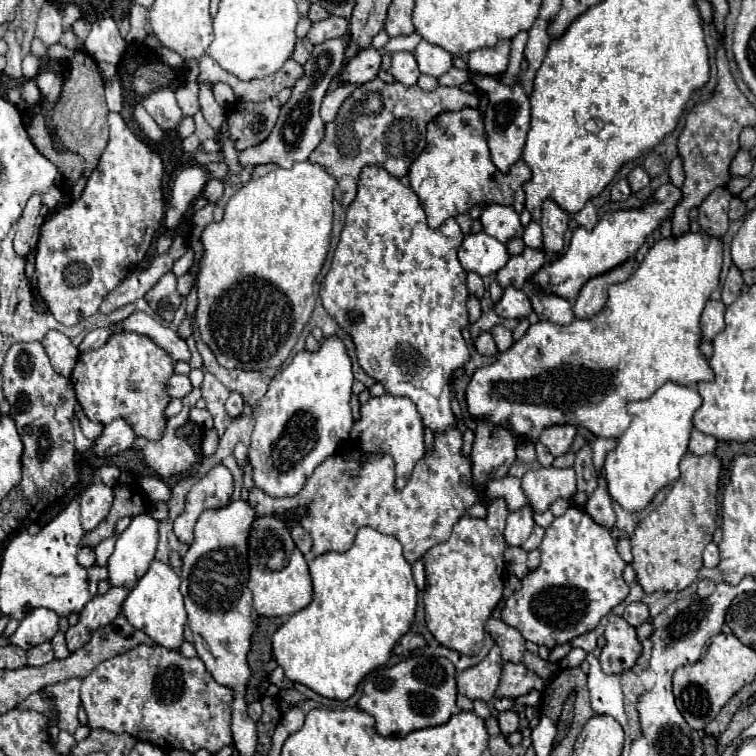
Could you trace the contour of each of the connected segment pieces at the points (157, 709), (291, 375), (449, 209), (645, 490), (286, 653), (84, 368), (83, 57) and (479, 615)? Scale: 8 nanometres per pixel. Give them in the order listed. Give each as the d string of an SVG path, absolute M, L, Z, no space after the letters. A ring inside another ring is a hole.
M140 644L136 646L134 650L126 652L126 654L118 654L102 664L98 664L94 668L94 672L90 676L86 676L82 680L82 706L88 714L88 726L90 728L104 728L104 730L110 730L110 732L126 732L138 740L146 740L146 742L152 742L154 746L160 746L164 750L176 750L176 748L184 748L184 750L190 750L192 754L198 752L200 748L206 748L208 752L216 754L222 746L228 746L232 744L232 728L230 728L230 720L232 720L232 690L226 688L226 686L220 686L204 668L202 660L200 658L184 658L182 654L178 652L172 652L172 650L166 650L162 646L146 646L146 644Z
M328 336L322 340L320 348L316 352L302 350L294 356L294 360L282 368L272 382L268 384L268 390L260 402L260 412L256 418L256 426L252 430L252 442L248 448L248 460L252 466L252 478L254 484L274 496L294 496L302 490L310 474L318 464L322 464L330 454L334 454L350 436L350 430L354 426L352 412L350 412L350 396L352 396L352 360L346 352L344 342L338 336Z
M462 108L458 112L442 112L428 124L426 148L412 162L408 170L410 188L420 198L420 204L428 216L428 226L438 228L448 218L466 214L474 206L514 206L516 212L524 210L522 184L532 176L532 170L524 160L518 160L506 174L494 168L490 160L490 148L486 144L484 114L478 108Z
M666 382L646 400L628 404L628 414L632 418L630 428L618 438L616 448L608 452L604 462L608 494L614 502L628 512L644 510L660 488L678 480L678 464L688 452L688 440L694 428L692 416L700 406L702 396L696 388L674 382Z
M364 526L356 532L356 540L348 552L328 552L316 556L310 564L310 576L314 582L314 598L274 632L272 656L292 682L304 684L330 700L348 700L368 672L390 660L394 644L410 630L416 610L416 584L412 568L404 560L402 544L394 536L386 536L370 526Z
M118 332L110 336L104 346L82 352L70 380L80 406L92 422L108 424L116 418L122 418L134 428L136 436L142 436L146 440L158 440L168 420L164 412L170 402L170 396L166 392L166 380L172 374L174 360L148 336L136 332Z
M76 50L70 62L70 74L62 86L62 94L52 110L52 124L56 128L56 136L64 144L64 148L80 154L86 160L84 178L92 174L96 168L106 144L108 144L108 124L106 124L108 108L104 102L104 82L100 78L96 62L82 50Z
M502 498L488 504L488 518L460 518L450 540L430 548L422 562L426 568L424 610L434 638L460 654L472 656L484 644L484 624L502 598L504 582L504 522L508 508Z

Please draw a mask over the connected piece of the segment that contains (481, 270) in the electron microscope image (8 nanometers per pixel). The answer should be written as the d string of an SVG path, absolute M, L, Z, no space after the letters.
M486 232L468 234L458 250L458 258L464 270L476 272L480 276L496 274L510 258L506 244L488 236Z

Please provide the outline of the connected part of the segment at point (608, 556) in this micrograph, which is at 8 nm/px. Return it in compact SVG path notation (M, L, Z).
M570 506L564 516L554 518L554 522L546 528L546 536L540 544L540 554L540 568L528 572L528 576L522 580L522 590L514 592L506 600L506 606L502 610L502 620L514 626L526 640L538 646L546 644L554 648L556 644L566 644L572 638L594 630L600 618L606 616L614 606L618 606L630 592L628 584L622 578L626 562L616 552L616 540L604 526L596 524L586 514L586 510L578 506Z

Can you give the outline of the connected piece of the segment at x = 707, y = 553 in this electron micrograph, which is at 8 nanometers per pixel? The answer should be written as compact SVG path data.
M710 542L710 544L706 546L706 550L704 550L704 566L706 566L706 568L714 568L714 566L718 566L718 562L720 562L718 546L716 546L714 542Z

